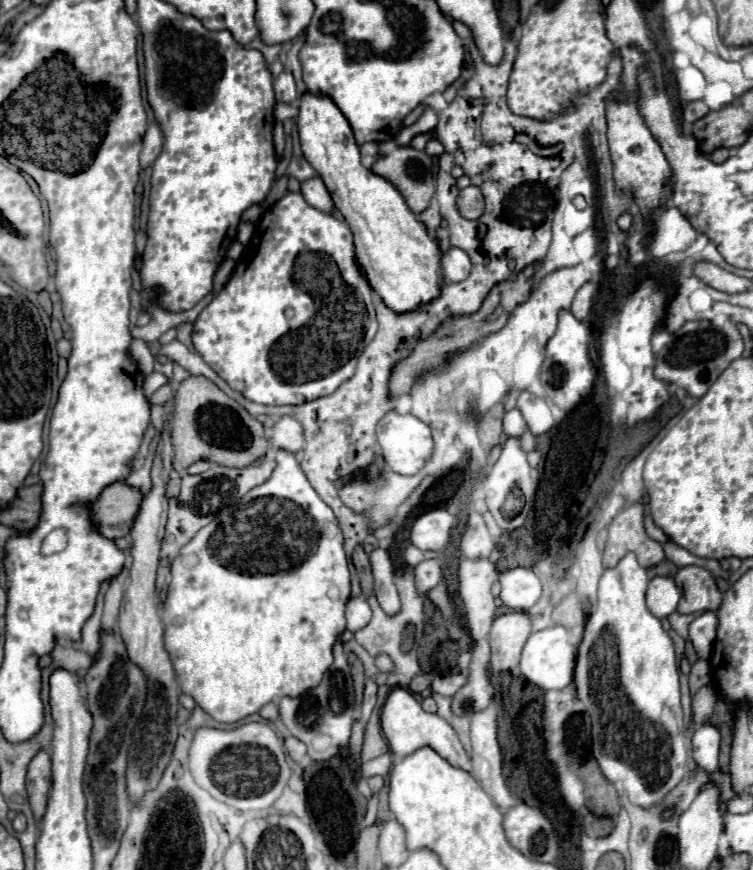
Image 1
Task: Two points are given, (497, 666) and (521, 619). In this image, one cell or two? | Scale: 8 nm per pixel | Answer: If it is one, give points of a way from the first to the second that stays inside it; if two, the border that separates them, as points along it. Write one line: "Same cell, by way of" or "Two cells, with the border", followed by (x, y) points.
Same cell, by way of (508, 644)

